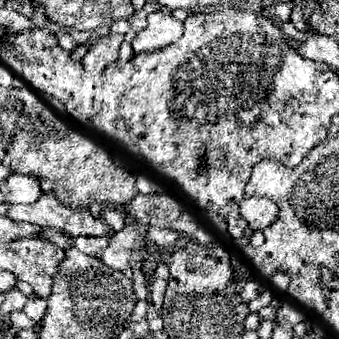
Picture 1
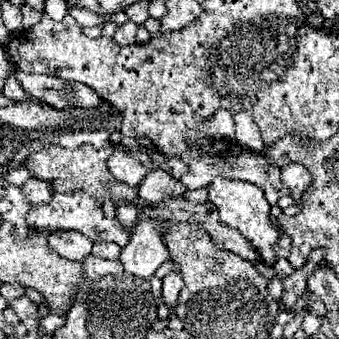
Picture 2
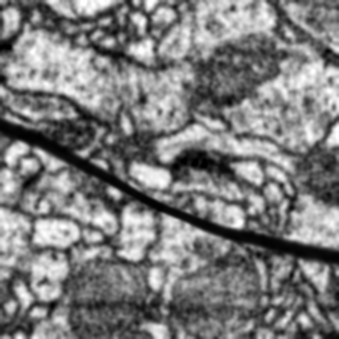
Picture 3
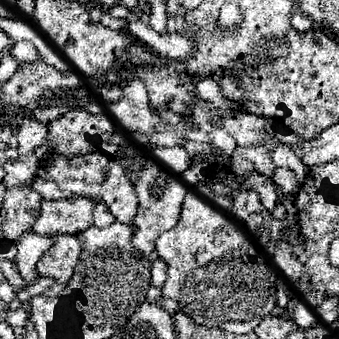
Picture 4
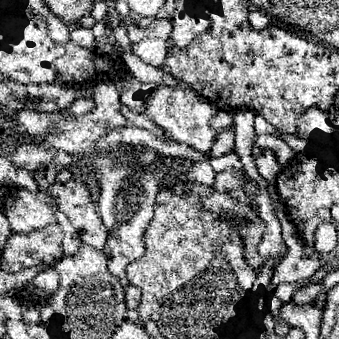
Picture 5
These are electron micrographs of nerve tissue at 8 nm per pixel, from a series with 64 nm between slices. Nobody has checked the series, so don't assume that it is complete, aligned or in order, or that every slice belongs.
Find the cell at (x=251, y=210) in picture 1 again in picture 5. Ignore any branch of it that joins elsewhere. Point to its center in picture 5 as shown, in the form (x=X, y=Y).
(x=269, y=167)

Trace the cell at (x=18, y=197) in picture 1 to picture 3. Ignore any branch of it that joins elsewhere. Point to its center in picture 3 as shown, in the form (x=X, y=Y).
(x=28, y=168)

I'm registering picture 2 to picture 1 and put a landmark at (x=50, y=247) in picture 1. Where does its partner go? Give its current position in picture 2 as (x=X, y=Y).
(x=66, y=255)

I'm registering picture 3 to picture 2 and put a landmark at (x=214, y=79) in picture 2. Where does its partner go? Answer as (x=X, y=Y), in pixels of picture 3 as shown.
(x=193, y=91)

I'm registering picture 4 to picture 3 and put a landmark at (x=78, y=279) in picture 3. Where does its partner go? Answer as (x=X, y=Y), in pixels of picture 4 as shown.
(x=84, y=266)

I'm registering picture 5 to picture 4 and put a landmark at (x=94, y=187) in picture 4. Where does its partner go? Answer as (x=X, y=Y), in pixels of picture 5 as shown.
(x=60, y=220)

